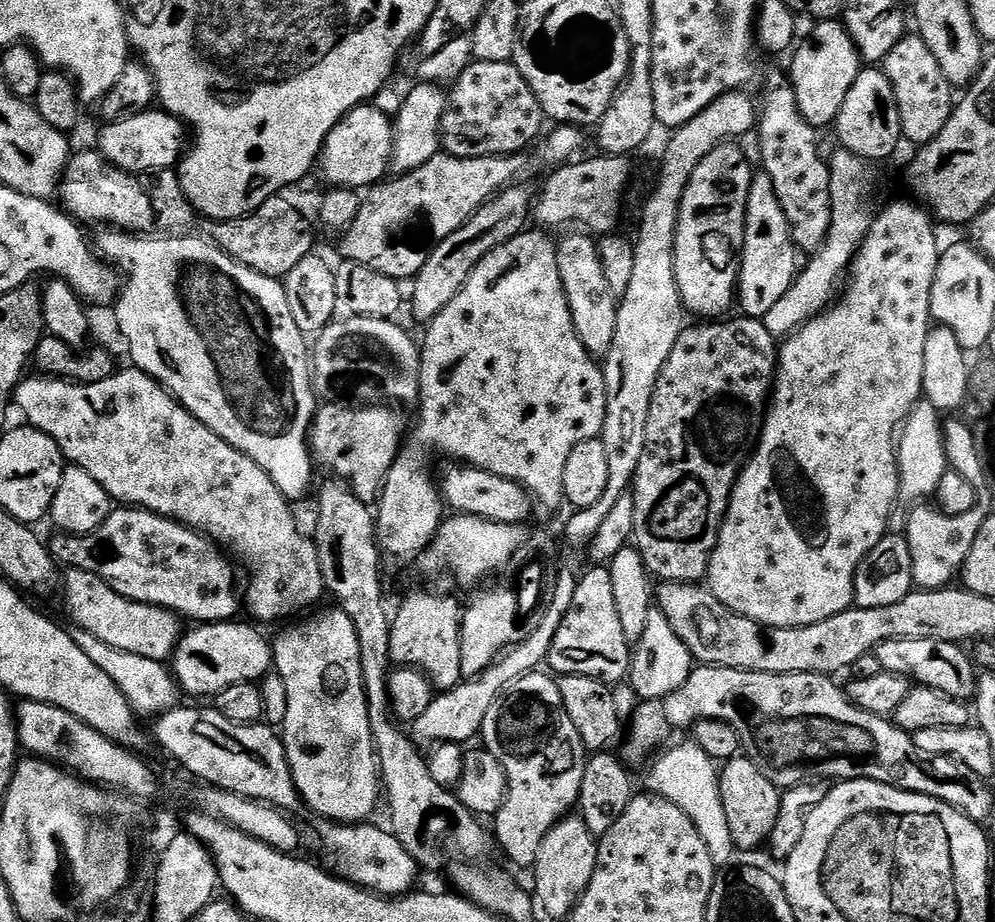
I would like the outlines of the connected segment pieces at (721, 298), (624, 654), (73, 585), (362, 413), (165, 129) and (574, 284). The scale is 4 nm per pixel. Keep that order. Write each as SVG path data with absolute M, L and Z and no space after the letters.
M725 142L710 150L710 154L698 162L694 174L690 174L690 182L680 203L680 217L676 227L676 281L680 300L696 318L723 317L727 313L724 311L731 304L733 307L737 299L736 283L740 280L740 258L744 250L746 210L753 175L750 162L746 162L746 154L742 154L736 142Z
M592 567L596 568L590 569L576 581L574 602L570 602L570 610L566 610L566 618L562 618L558 634L554 634L546 664L560 676L582 674L586 678L598 678L606 685L616 686L629 675L633 649L626 642L622 621L618 619L614 585L607 567Z
M68 568L63 573L62 592L63 588L68 616L80 627L81 633L98 638L106 642L106 646L122 650L126 654L171 661L182 635L182 620L177 613L158 606L134 602L118 594L105 580L98 578L98 574L90 574L77 568Z
M328 404L319 409L316 413L316 419L312 421L312 430L310 433L310 451L314 457L315 463L317 465L320 464L324 468L329 468L331 475L333 477L339 478L344 481L345 484L348 485L349 488L352 489L352 493L358 497L362 503L367 504L369 506L375 505L377 503L380 491L384 489L384 480L388 476L388 471L391 470L396 464L396 457L400 455L402 451L402 445L406 440L406 432L404 436L404 416L399 412L399 407L396 406L356 406L360 408L352 409L347 408L344 404Z
M145 110L122 120L114 120L103 125L100 132L98 151L114 166L125 168L133 174L155 174L161 170L172 170L179 165L184 148L183 120L163 110Z
M572 231L564 234L569 236L562 237L556 244L558 272L566 290L570 316L574 318L574 330L582 346L586 346L593 358L603 358L614 342L614 326L618 326L618 298L606 282L606 270L602 268L597 241L587 231Z

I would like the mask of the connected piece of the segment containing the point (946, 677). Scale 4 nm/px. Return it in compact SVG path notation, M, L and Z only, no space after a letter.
M891 640L876 647L876 657L881 669L899 676L907 676L909 681L925 688L933 688L955 700L971 701L976 694L977 665L973 657L963 652L960 644L938 642L937 640Z

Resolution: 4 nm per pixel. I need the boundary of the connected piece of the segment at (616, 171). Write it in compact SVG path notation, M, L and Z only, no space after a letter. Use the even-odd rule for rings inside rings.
M595 154L589 160L577 159L557 167L556 172L544 184L534 205L534 220L544 230L576 225L597 237L617 231L620 211L624 208L624 195L632 180L632 160L626 156ZM577 163L577 164L576 164ZM576 223L576 224L572 224ZM567 224L572 224L568 225Z

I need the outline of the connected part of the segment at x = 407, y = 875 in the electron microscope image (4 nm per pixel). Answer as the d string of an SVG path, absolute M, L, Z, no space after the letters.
M324 822L320 828L320 844L328 855L328 860L333 864L335 875L341 880L349 880L358 888L365 888L367 892L376 892L379 896L403 896L413 891L412 883L416 880L418 865L415 858L398 842L387 827L375 828L372 822L359 824L341 824L339 822Z

